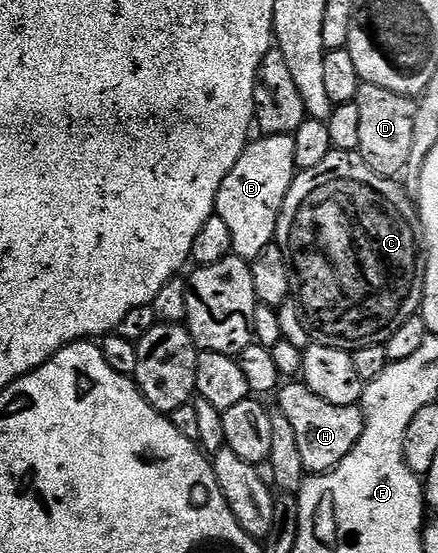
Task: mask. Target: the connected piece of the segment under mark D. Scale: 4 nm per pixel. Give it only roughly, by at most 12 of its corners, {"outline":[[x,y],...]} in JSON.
{"outline":[[362,84],[361,160],[381,177],[404,174],[416,104]]}

